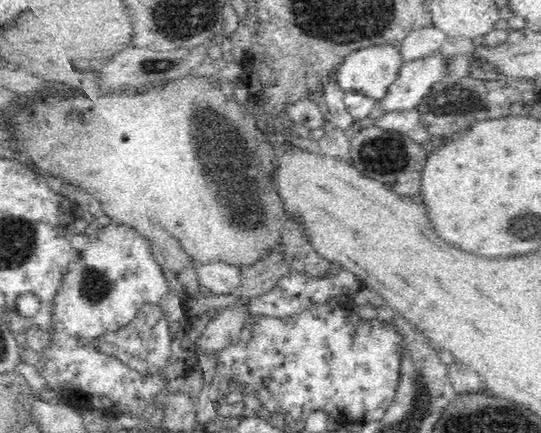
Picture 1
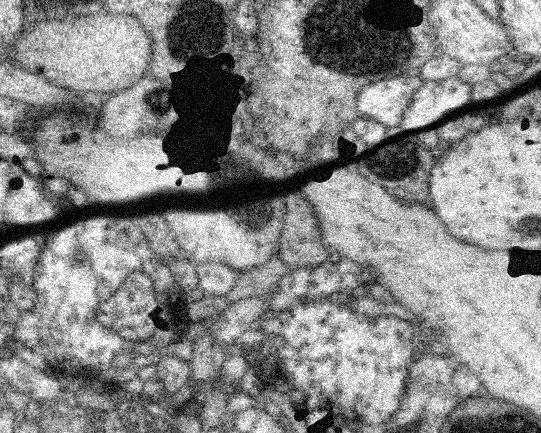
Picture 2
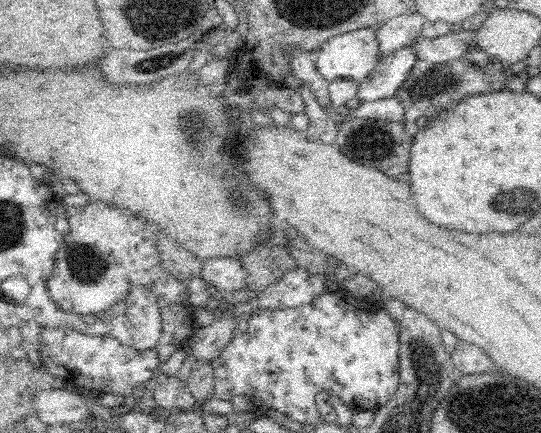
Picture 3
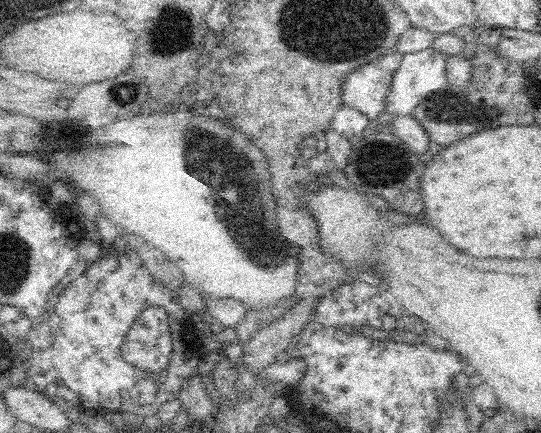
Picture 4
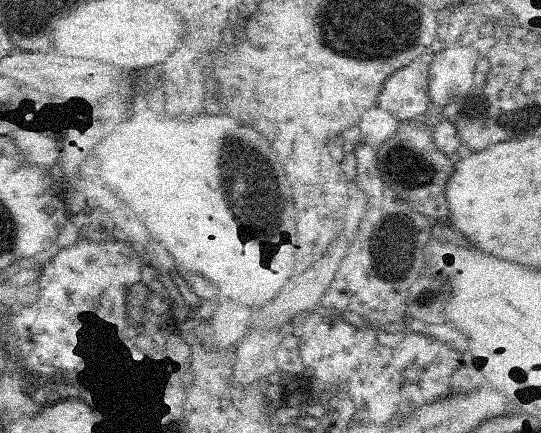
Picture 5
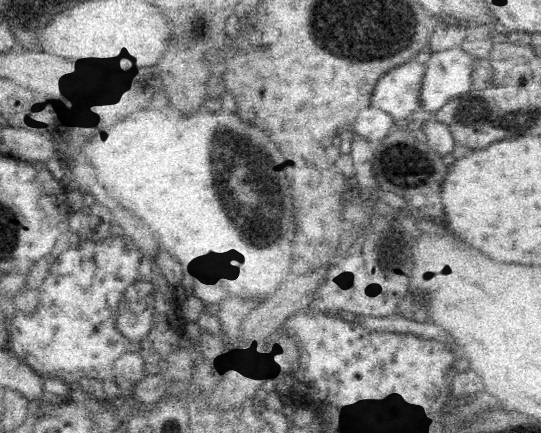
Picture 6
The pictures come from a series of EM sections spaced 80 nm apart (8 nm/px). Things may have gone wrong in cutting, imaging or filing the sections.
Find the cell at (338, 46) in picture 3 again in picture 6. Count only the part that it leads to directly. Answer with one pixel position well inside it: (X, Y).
(400, 93)

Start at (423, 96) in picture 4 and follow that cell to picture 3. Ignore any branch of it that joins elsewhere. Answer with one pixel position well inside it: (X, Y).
(395, 68)

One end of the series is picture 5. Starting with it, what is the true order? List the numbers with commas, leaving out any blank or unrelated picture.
5, 6, 4, 2, 1, 3

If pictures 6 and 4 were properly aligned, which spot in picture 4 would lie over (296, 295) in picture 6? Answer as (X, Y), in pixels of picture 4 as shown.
(308, 311)

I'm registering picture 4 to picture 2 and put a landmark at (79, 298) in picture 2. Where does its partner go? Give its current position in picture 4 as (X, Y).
(97, 341)

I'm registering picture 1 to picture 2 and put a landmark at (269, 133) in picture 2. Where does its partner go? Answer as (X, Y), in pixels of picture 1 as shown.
(256, 97)

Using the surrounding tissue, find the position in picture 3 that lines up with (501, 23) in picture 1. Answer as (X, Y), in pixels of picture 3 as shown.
(483, 0)

